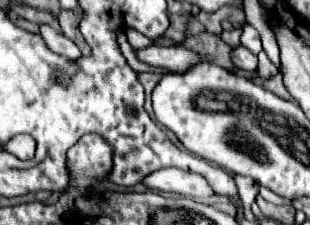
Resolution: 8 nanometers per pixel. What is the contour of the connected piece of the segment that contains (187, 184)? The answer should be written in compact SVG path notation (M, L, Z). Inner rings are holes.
M158 169L156 173L150 173L150 177L146 177L142 181L144 187L160 191L160 193L178 193L178 195L186 195L186 197L208 197L214 191L210 189L210 185L204 181L204 177L194 175L194 173L186 173L182 169Z

